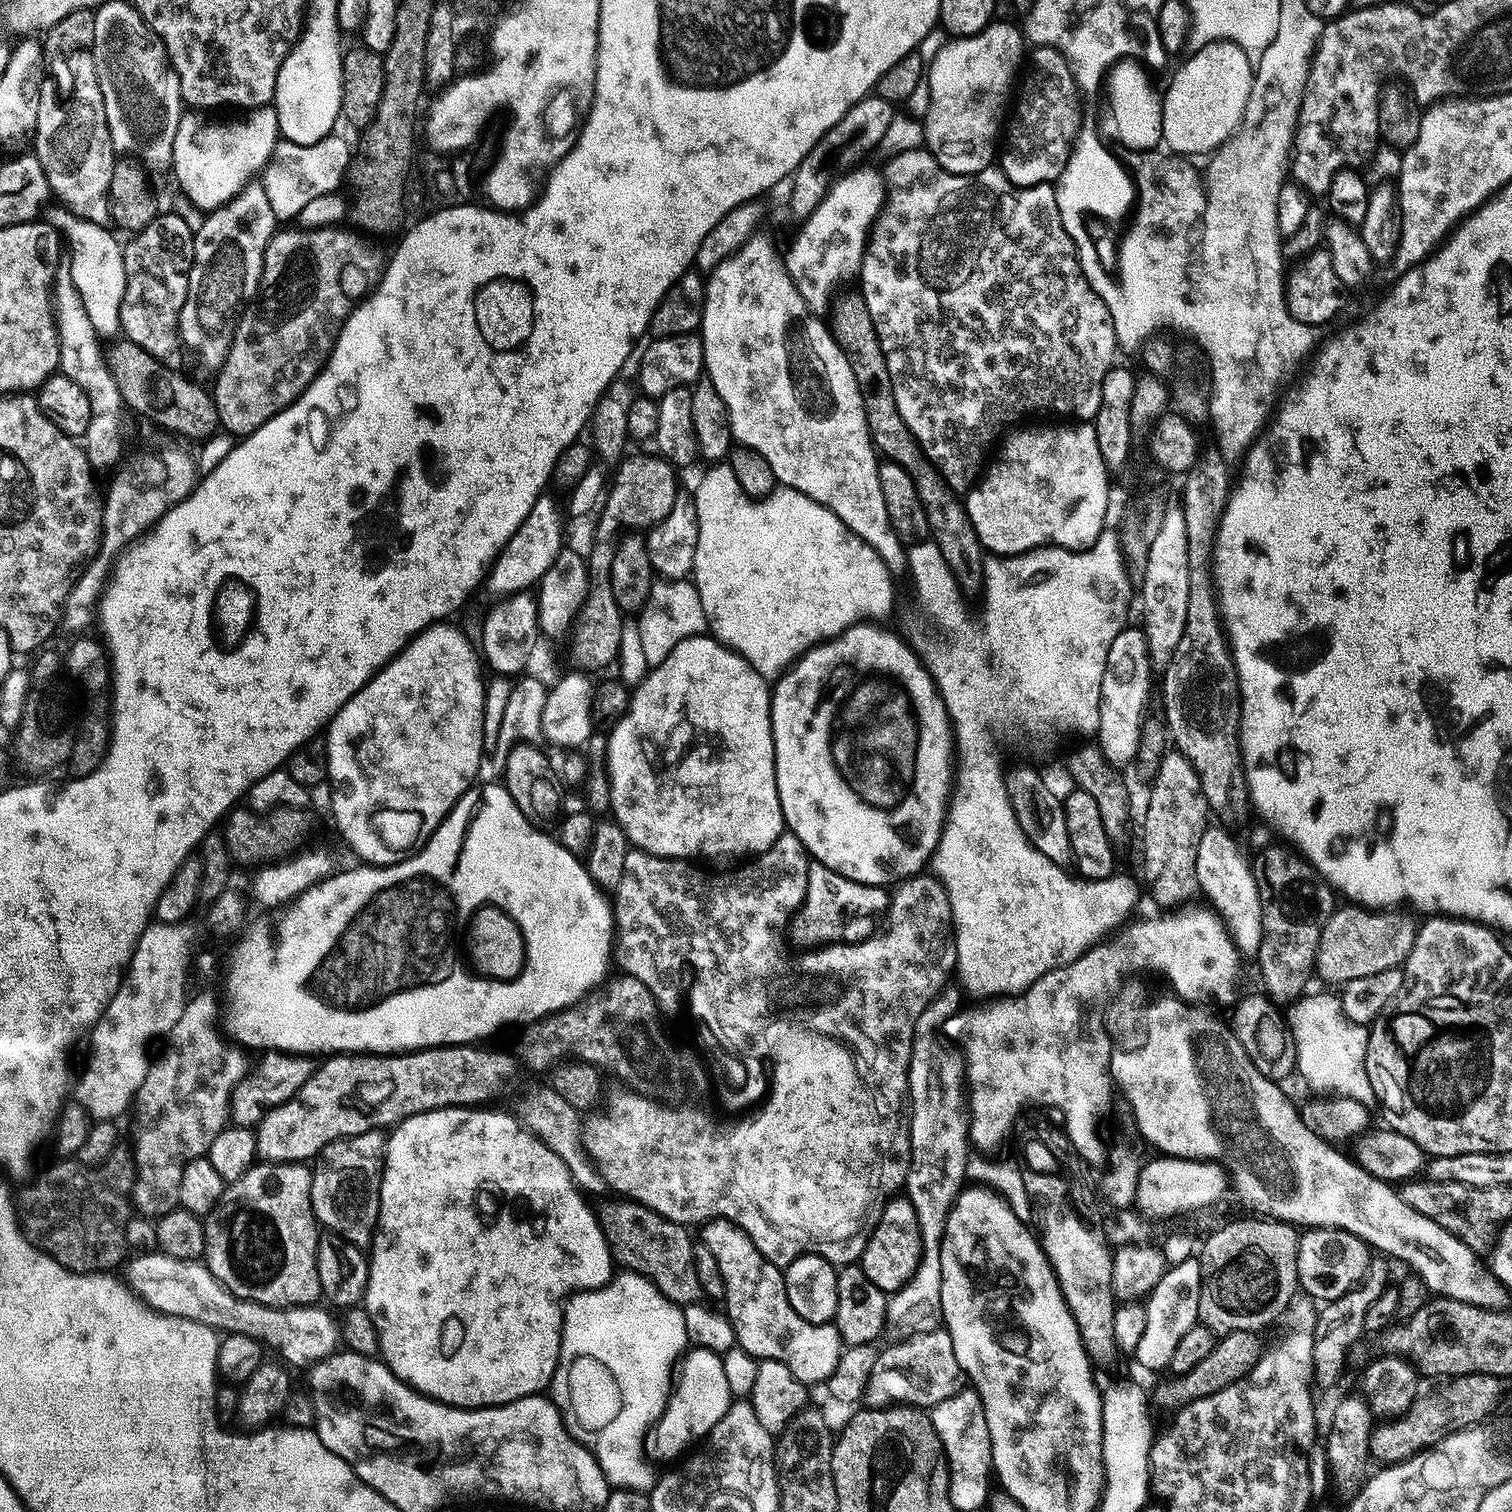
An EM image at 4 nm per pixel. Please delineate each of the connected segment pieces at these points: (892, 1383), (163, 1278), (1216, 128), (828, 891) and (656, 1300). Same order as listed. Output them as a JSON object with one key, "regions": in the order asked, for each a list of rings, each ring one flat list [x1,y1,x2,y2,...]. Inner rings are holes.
{"regions":[[[943,1327,935,1328,933,1332,920,1332,909,1340,892,1342,889,1348,879,1353,874,1362,874,1370,870,1370,870,1378,866,1382,863,1403,869,1408,887,1408,890,1402,900,1406,931,1409,933,1404,950,1398,961,1391,962,1373,958,1366,958,1358,954,1358,954,1350,950,1342,950,1334]],[[159,1250,134,1259,126,1282,131,1290,156,1311,168,1316,184,1317,210,1326,222,1334,244,1334,271,1348,291,1367,311,1367,337,1351,340,1344,339,1323,315,1304,306,1307,268,1307,253,1300,240,1299,221,1286,201,1261,171,1258],[294,1365,294,1366,293,1366]],[[1214,41,1194,55,1177,70,1167,90,1163,93,1163,134,1168,136,1173,151,1207,150,1216,148,1231,139,1243,123,1246,102,1256,83,1256,72,1252,68,1245,51,1232,41]],[[811,861,808,865,807,890,804,900,788,924,788,938,798,946,798,948,816,948,841,941,846,930,848,920,852,918,866,918,880,911,885,913,891,905,891,895,883,885,862,884,830,870,824,863]],[[617,1271,602,1287,577,1290,568,1297,564,1306,564,1325,560,1331,558,1366,550,1385,550,1399,559,1410,566,1430,577,1440,578,1426,570,1420,574,1414,566,1392,568,1366,572,1358,592,1352,620,1374,620,1382,626,1388,624,1418,608,1426,602,1440,583,1440,580,1443,595,1456,602,1474,613,1489,632,1488,635,1492,647,1493,655,1485,658,1476,652,1473,653,1465,644,1453,644,1440,660,1421,660,1415,668,1404,678,1361,685,1355,689,1344,683,1307,662,1295,651,1280,637,1272]]]}

